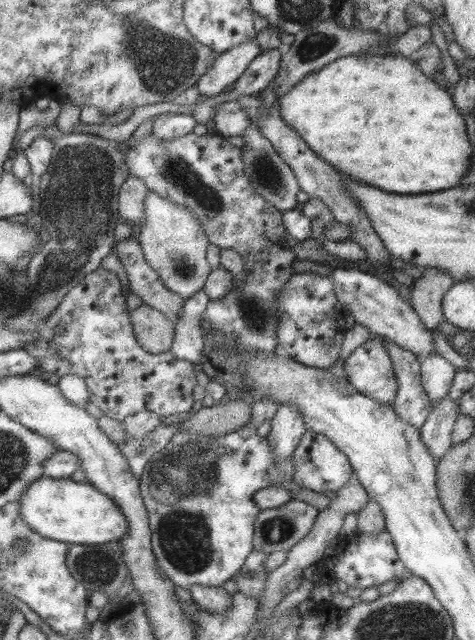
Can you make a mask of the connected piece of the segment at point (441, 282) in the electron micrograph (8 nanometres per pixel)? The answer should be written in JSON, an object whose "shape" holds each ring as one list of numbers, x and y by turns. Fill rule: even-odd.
{"shape":[[428,267,421,270,421,276,410,287,410,306,431,331,443,321,441,300,454,283,451,274]]}

